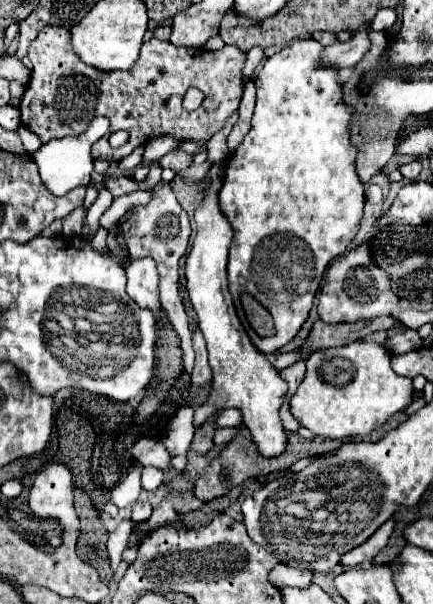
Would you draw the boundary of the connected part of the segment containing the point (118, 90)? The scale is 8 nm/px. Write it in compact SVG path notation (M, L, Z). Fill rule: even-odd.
M45 27L37 39L29 45L29 61L33 63L33 73L29 79L29 85L23 93L23 101L19 105L21 111L21 123L33 131L41 143L49 143L51 139L67 137L67 135L79 135L89 127L89 121L97 115L103 115L111 121L111 131L125 129L129 133L129 141L117 149L113 149L107 141L107 137L101 137L93 145L93 157L95 159L107 159L107 161L121 161L127 157L135 147L145 145L149 139L159 135L177 135L179 139L195 139L201 145L205 145L225 123L225 119L237 111L243 89L241 89L241 69L245 63L245 53L241 53L237 47L225 45L219 51L205 51L205 49L187 49L187 47L175 47L169 41L149 39L141 47L141 55L137 63L127 71L111 71L111 73L99 73L97 69L81 63L81 59L71 49L69 31L65 27ZM197 87L205 93L205 101L195 111L185 111L181 101L187 93L187 89Z

